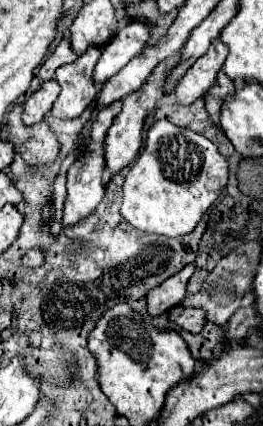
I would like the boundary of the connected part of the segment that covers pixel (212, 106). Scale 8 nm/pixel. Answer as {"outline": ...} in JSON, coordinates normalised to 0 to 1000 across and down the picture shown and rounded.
{"outline":[[[837,167],[829,181],[821,181],[821,195],[814,195],[806,209],[791,209],[791,218],[776,223],[791,275],[798,275],[798,284],[806,284],[821,298],[837,298],[829,279],[837,279],[844,242],[859,237],[867,223],[882,223],[882,214],[890,214],[882,190],[867,190],[867,181],[852,181],[852,167]]]}

